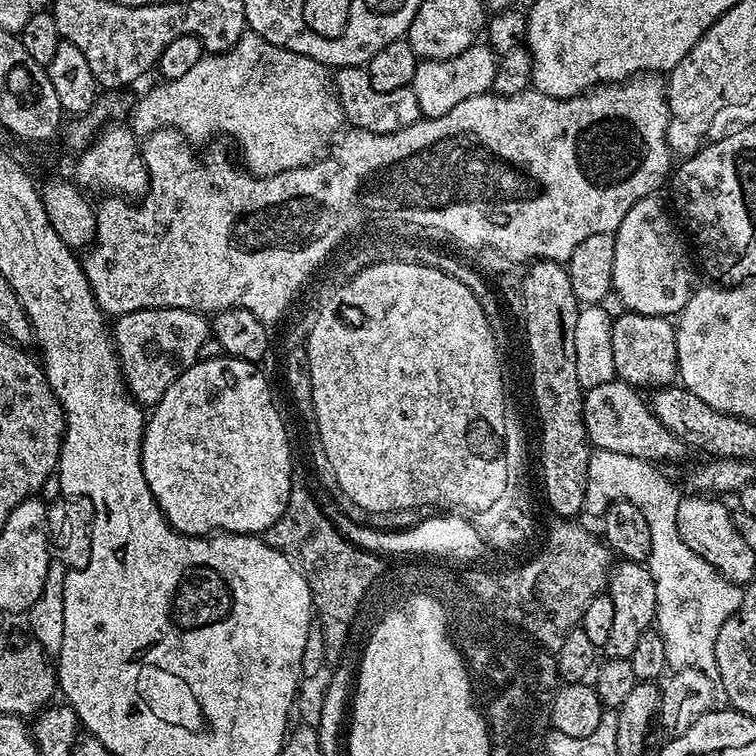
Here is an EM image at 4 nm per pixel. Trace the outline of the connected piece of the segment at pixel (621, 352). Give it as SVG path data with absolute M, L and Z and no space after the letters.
M627 310L612 321L614 370L617 377L637 390L667 388L678 376L676 324L666 316L638 314Z

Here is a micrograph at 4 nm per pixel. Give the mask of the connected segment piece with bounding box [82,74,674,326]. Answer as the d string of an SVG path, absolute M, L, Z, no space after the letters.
M641 74L630 80L622 80L618 84L602 84L580 96L571 96L565 100L535 90L513 96L485 94L466 98L466 102L458 102L458 106L454 106L450 114L442 114L433 120L422 118L398 132L374 134L359 130L345 131L335 141L334 147L324 159L308 164L305 168L295 168L274 176L254 176L239 163L231 164L224 152L210 153L207 164L206 161L196 157L197 149L176 128L163 128L157 132L149 132L145 140L142 144L142 153L151 184L147 195L139 202L133 202L123 196L105 195L100 200L101 204L95 205L96 241L82 256L84 273L88 285L92 287L96 304L112 318L147 308L181 308L205 314L241 308L250 310L263 324L275 326L287 314L292 299L300 292L300 287L312 275L313 277L317 275L318 269L329 259L339 244L352 233L363 229L367 217L376 217L378 214L403 217L410 222L417 221L423 228L445 232L446 235L453 236L458 243L465 244L473 250L492 248L495 252L520 262L524 262L522 260L532 262L537 258L567 262L574 254L574 250L578 250L578 242L590 238L590 234L615 233L620 227L622 218L626 218L630 206L634 206L642 198L659 193L659 188L663 184L665 187L674 168L674 163L672 164L674 156L668 146L668 90L665 77L660 74Z

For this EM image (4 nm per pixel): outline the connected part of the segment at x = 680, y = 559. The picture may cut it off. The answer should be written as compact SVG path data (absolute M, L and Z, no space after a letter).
M593 449L587 468L587 488L584 512L587 515L601 517L613 502L628 501L640 508L648 521L652 536L651 554L646 566L655 580L656 629L662 634L665 643L666 658L669 669L680 671L688 668L703 668L715 665L714 646L717 644L718 632L730 614L741 604L743 587L725 578L694 550L690 550L678 534L678 506L682 492L668 480L651 461L638 459L618 452Z

